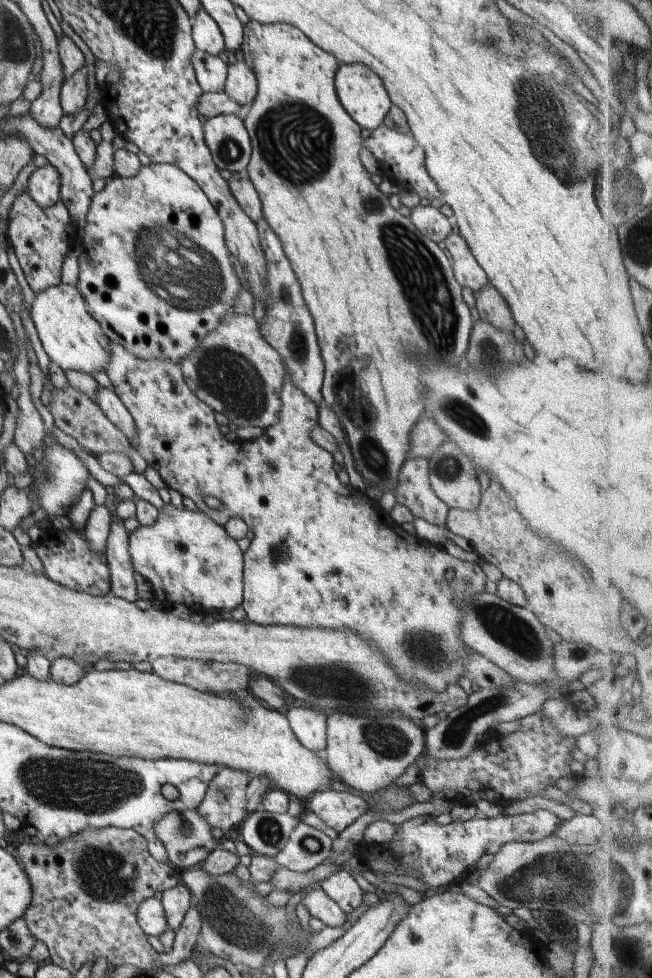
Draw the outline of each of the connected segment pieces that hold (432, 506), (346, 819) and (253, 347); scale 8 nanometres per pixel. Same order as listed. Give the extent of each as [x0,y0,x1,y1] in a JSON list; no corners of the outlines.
[[393,458,450,527],[305,790,370,833],[180,310,287,431]]

